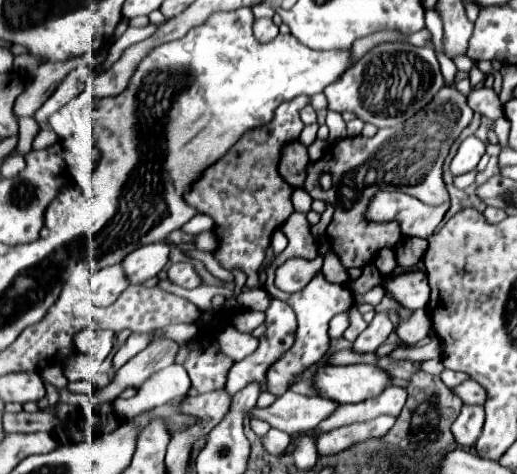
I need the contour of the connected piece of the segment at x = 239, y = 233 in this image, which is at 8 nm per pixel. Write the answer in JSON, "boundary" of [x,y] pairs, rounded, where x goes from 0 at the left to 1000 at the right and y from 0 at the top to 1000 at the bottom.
{"boundary":[[[578,200],[540,222],[540,234],[532,234],[532,251],[524,251],[516,272],[470,281],[455,310],[447,310],[431,335],[416,340],[358,411],[358,424],[369,437],[416,466],[412,492],[424,508],[424,521],[412,542],[439,572],[466,568],[478,580],[482,605],[501,601],[501,568],[513,551],[513,530],[524,513],[528,487],[536,487],[567,449],[567,399],[544,378],[536,348],[547,310],[578,293],[590,268],[578,251],[578,234],[594,226],[598,213],[602,205]]]}

